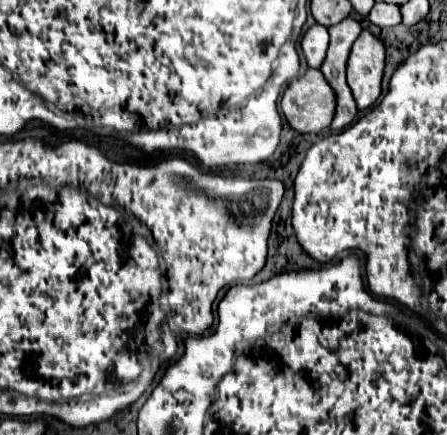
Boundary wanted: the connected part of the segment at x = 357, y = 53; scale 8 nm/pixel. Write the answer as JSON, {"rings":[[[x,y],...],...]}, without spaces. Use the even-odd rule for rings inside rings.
{"rings":[[[362,30],[346,62],[346,82],[352,90],[358,110],[366,110],[378,100],[382,92],[380,88],[382,74],[384,74],[384,44],[368,30]]]}

